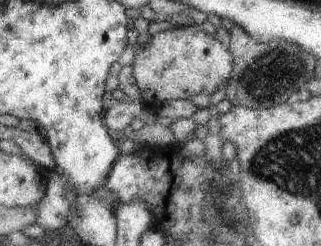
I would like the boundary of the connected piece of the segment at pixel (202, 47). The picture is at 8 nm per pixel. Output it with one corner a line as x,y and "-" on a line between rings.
194,24
155,33
146,45
136,50
132,66
142,91
142,101
159,110
165,102
190,100
200,94
212,95
227,85
235,70
235,56
215,35
208,35
200,24

